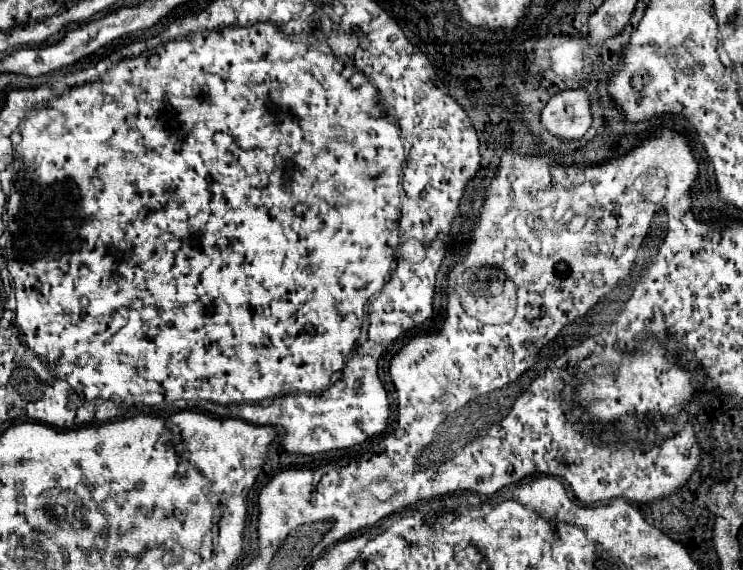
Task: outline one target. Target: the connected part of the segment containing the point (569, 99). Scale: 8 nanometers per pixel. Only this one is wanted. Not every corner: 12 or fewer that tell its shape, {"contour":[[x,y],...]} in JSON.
{"contour":[[585,89],[559,91],[541,113],[561,139],[581,139],[591,121]]}

